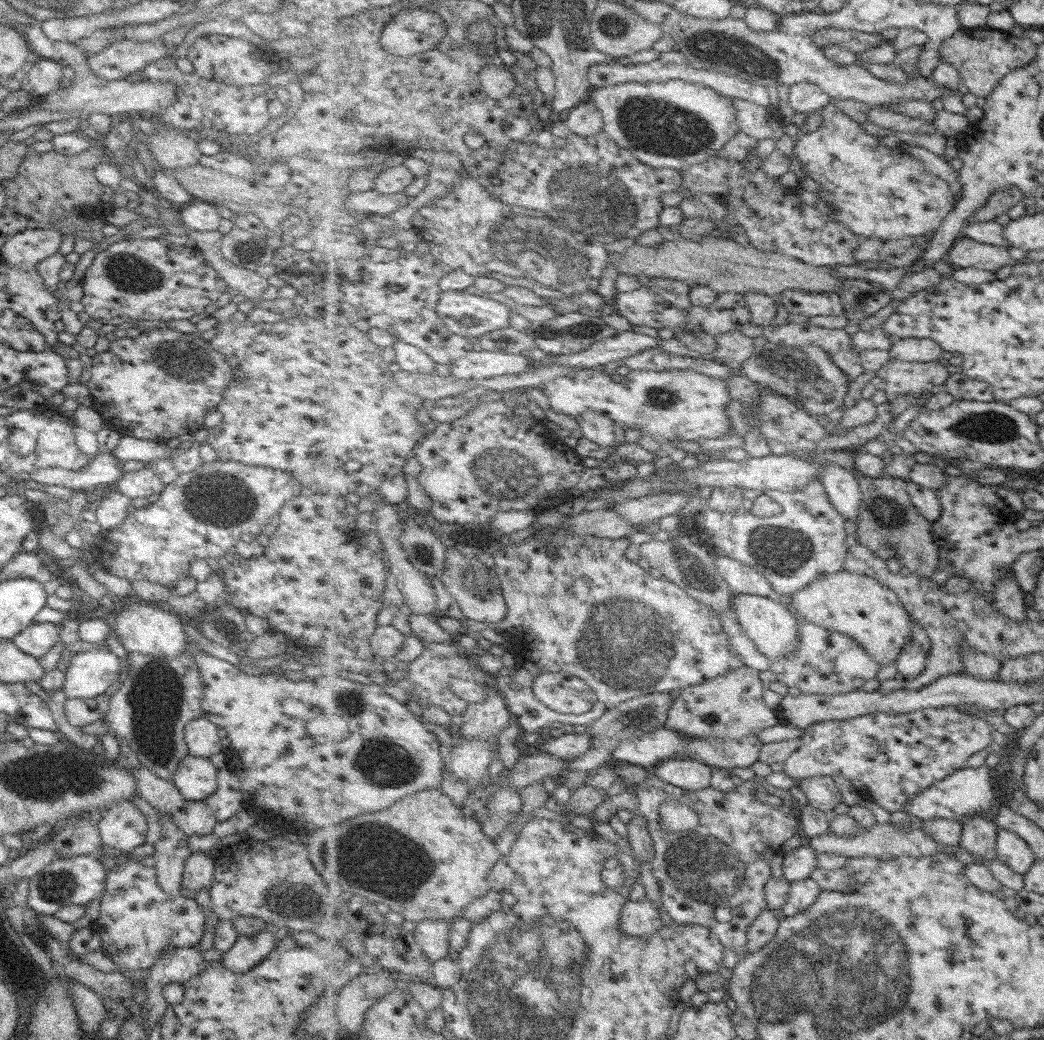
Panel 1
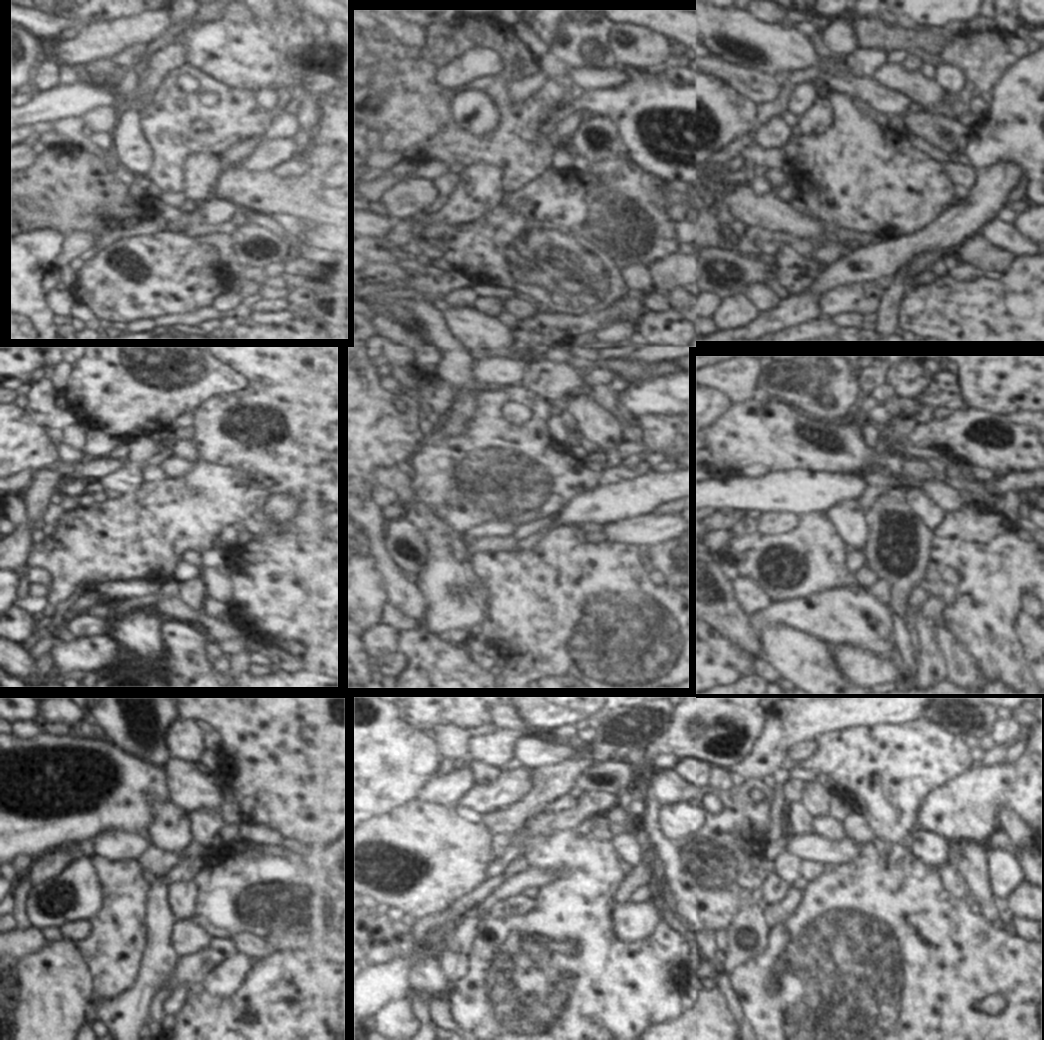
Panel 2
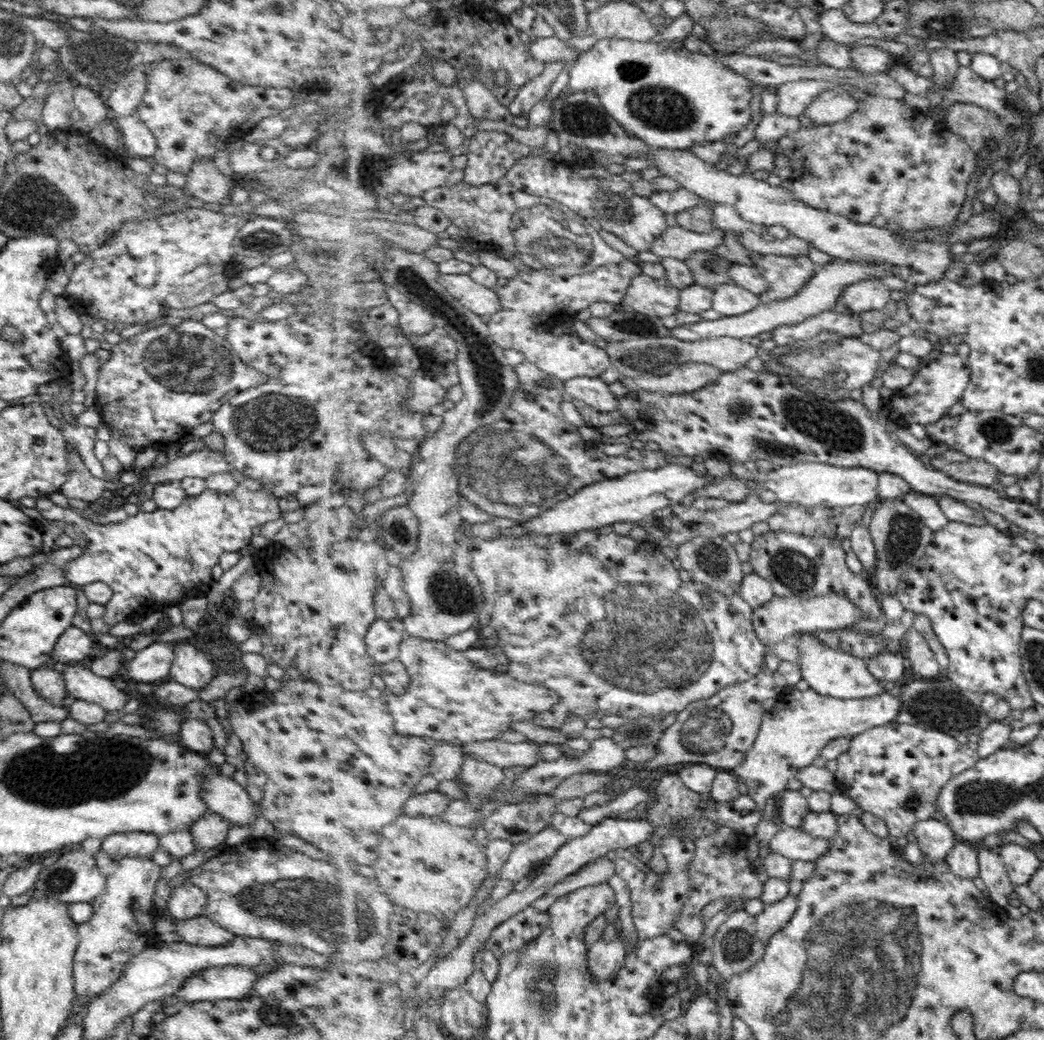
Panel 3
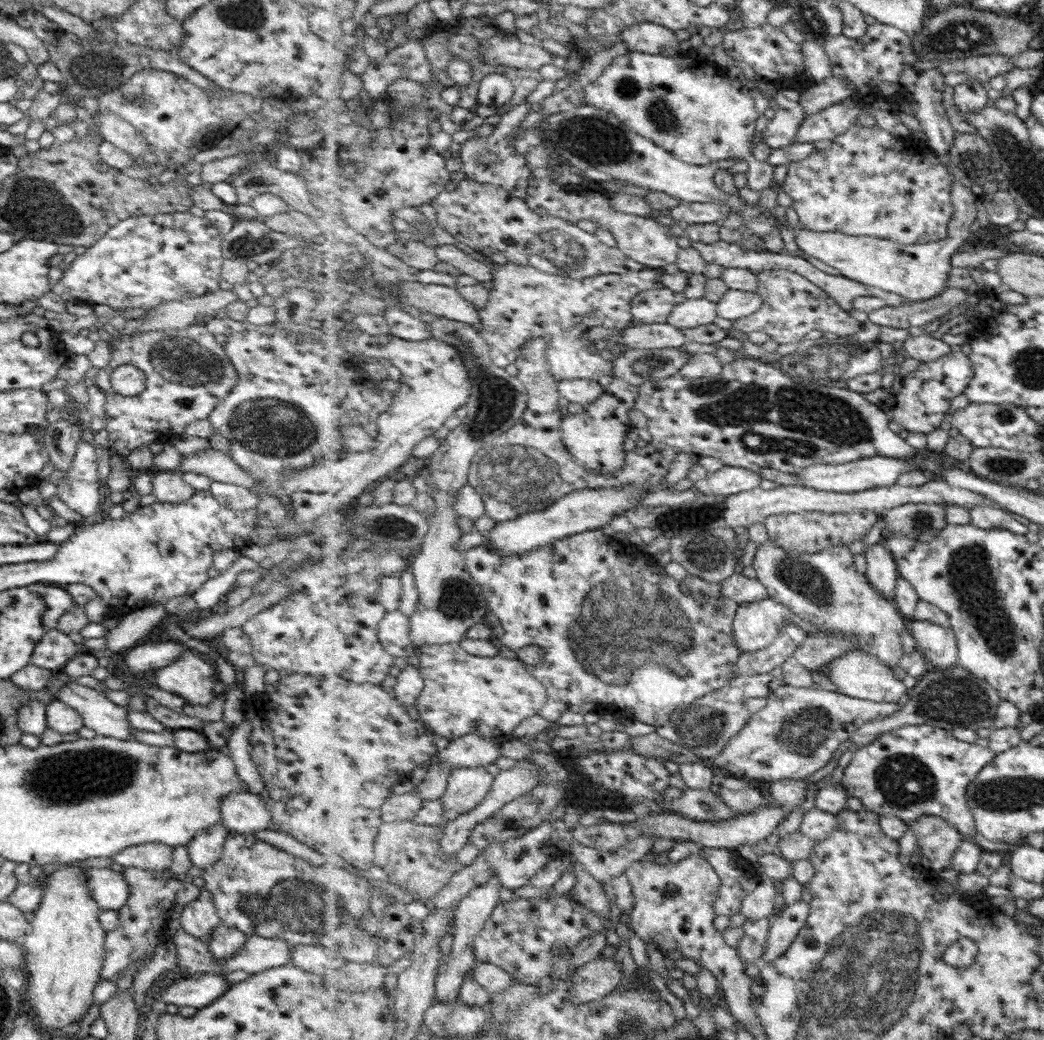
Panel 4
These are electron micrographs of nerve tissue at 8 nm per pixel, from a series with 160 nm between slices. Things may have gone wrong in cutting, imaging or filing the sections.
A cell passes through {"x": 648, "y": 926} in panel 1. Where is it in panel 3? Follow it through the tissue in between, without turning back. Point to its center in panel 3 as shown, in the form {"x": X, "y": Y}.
{"x": 605, "y": 960}

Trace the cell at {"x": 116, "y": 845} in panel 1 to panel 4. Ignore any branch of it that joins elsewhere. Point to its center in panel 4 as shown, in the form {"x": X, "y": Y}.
{"x": 149, "y": 856}

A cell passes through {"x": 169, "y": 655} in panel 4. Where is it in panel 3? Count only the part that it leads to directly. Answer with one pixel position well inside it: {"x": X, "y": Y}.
{"x": 153, "y": 663}

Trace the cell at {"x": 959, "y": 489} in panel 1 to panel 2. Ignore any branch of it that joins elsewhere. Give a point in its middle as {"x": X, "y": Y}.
{"x": 995, "y": 568}

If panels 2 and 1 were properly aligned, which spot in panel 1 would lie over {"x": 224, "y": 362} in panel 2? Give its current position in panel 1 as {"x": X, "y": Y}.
{"x": 244, "y": 362}

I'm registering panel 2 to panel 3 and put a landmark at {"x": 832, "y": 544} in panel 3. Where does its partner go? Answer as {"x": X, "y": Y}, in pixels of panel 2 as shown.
{"x": 831, "y": 549}

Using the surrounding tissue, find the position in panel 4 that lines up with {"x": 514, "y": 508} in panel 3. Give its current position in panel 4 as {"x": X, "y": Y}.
{"x": 511, "y": 513}

